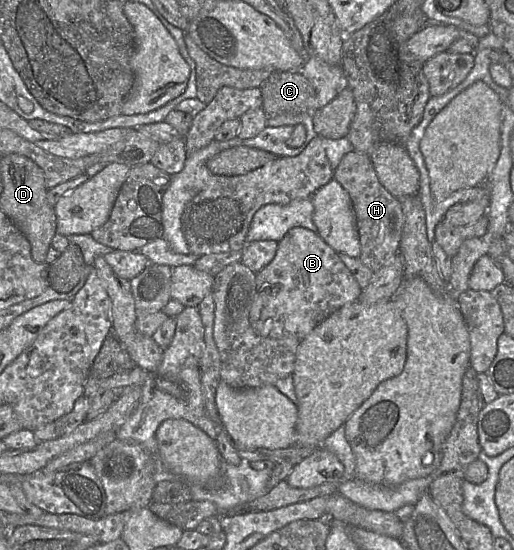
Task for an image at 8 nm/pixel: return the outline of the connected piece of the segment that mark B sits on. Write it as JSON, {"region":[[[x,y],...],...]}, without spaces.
{"region":[[[303,227],[290,229],[278,243],[274,259],[256,274],[256,294],[250,323],[256,334],[269,338],[295,336],[300,340],[336,310],[359,299],[362,289],[346,265],[317,232]]]}

